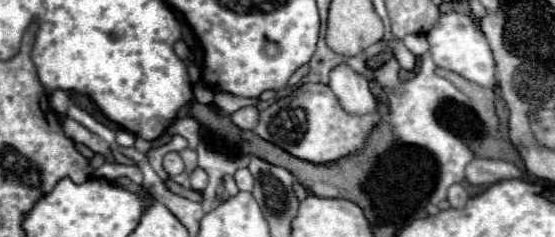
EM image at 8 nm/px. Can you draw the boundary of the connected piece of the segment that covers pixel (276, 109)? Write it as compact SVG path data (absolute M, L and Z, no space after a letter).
M306 83L288 97L280 97L260 113L260 121L254 129L262 139L282 147L294 157L312 163L330 163L344 155L352 155L364 147L364 139L376 125L378 115L348 115L342 111L338 99L328 85Z

